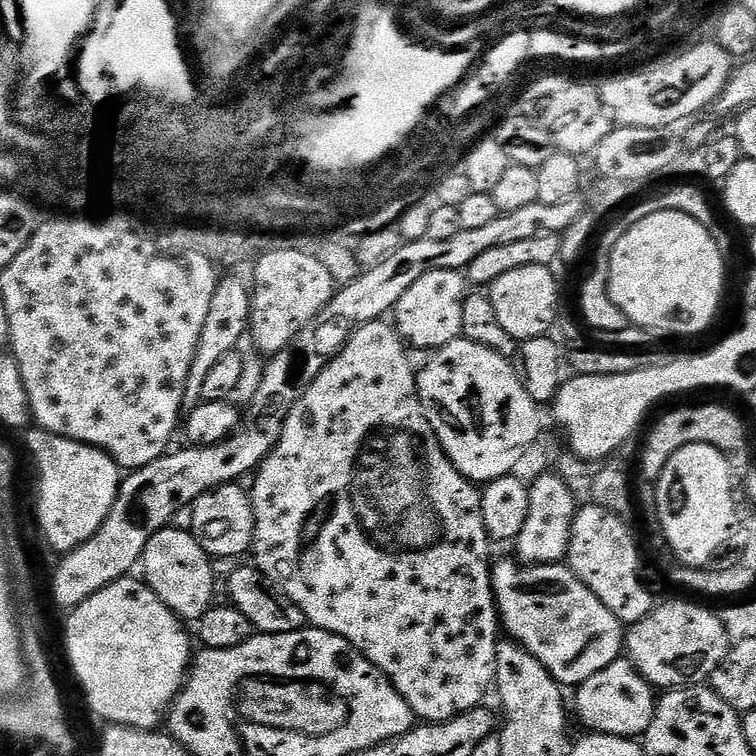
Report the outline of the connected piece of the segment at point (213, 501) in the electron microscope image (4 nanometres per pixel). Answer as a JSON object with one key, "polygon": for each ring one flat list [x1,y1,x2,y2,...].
{"polygon":[[239,483,223,484,202,494,190,507,193,510,192,537,199,542,209,558,241,559,252,550,256,519,252,497,247,487,239,488]]}

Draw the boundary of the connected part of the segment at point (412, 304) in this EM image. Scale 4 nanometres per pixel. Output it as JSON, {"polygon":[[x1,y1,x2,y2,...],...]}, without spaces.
{"polygon":[[434,270,434,274,426,274,423,278,418,278,418,282,414,282,414,286,410,286,410,290,406,290,406,294,402,294,402,298,398,298,394,309,394,317,396,316,394,327,413,349,415,349,414,347,416,350,424,350,420,348,442,349,462,333,462,306,465,295,466,280,461,273]]}

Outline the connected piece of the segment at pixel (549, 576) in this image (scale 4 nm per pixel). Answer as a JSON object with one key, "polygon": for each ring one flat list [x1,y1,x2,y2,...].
{"polygon":[[500,560,492,564,492,593,496,596,496,610,503,631,534,658,538,658,538,662,550,670,560,685,579,686,586,682,586,678,598,674,598,670,610,666,610,662,621,659,626,632,620,620,614,618,606,606,602,606,600,599,572,573,567,563,525,566,512,560]]}

